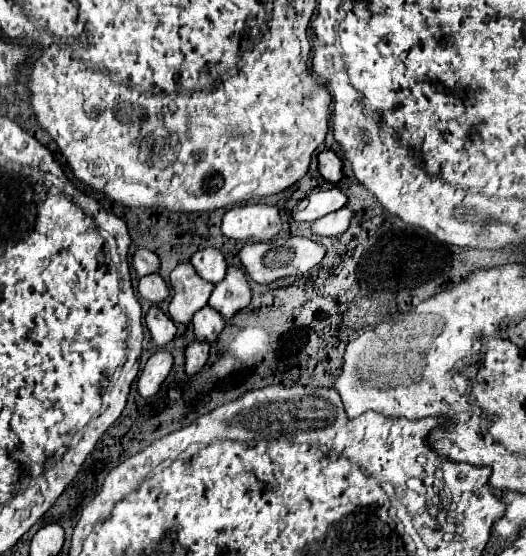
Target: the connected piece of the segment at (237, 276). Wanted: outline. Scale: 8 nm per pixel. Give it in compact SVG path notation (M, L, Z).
M228 266L228 278L214 286L208 306L220 312L224 320L230 320L250 304L250 296L252 294L244 272L236 266Z

